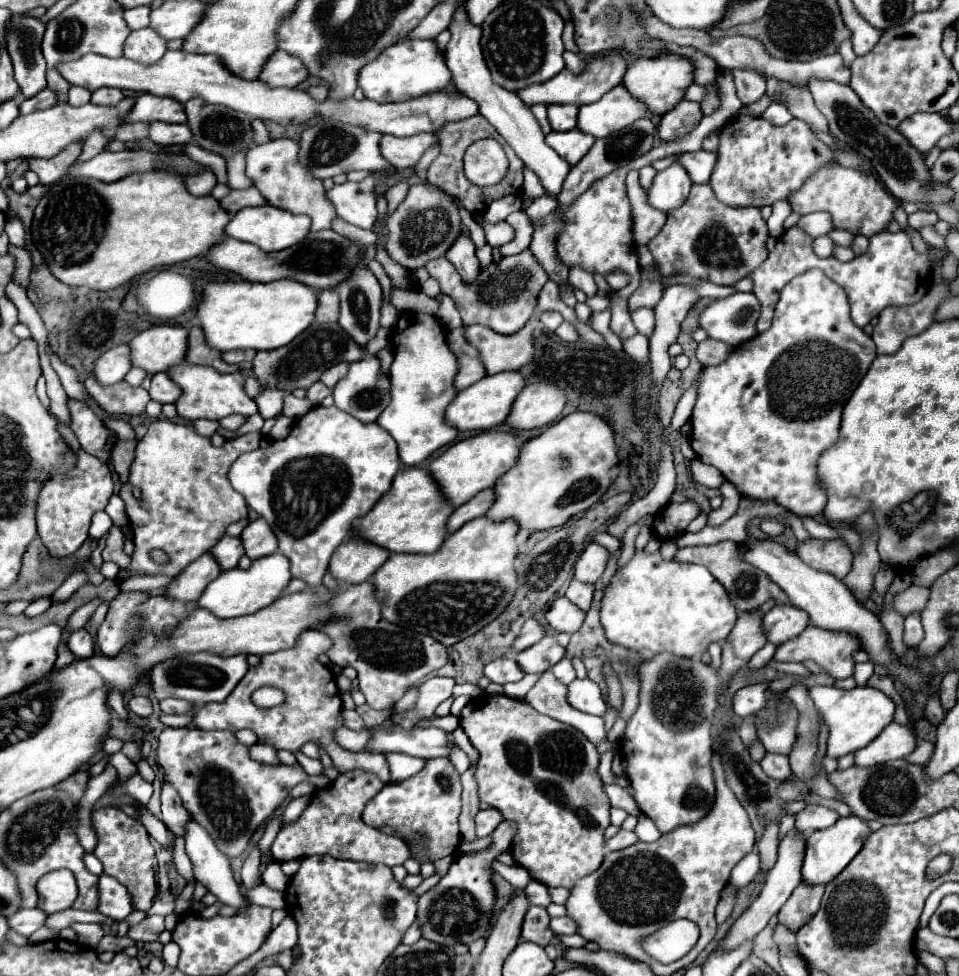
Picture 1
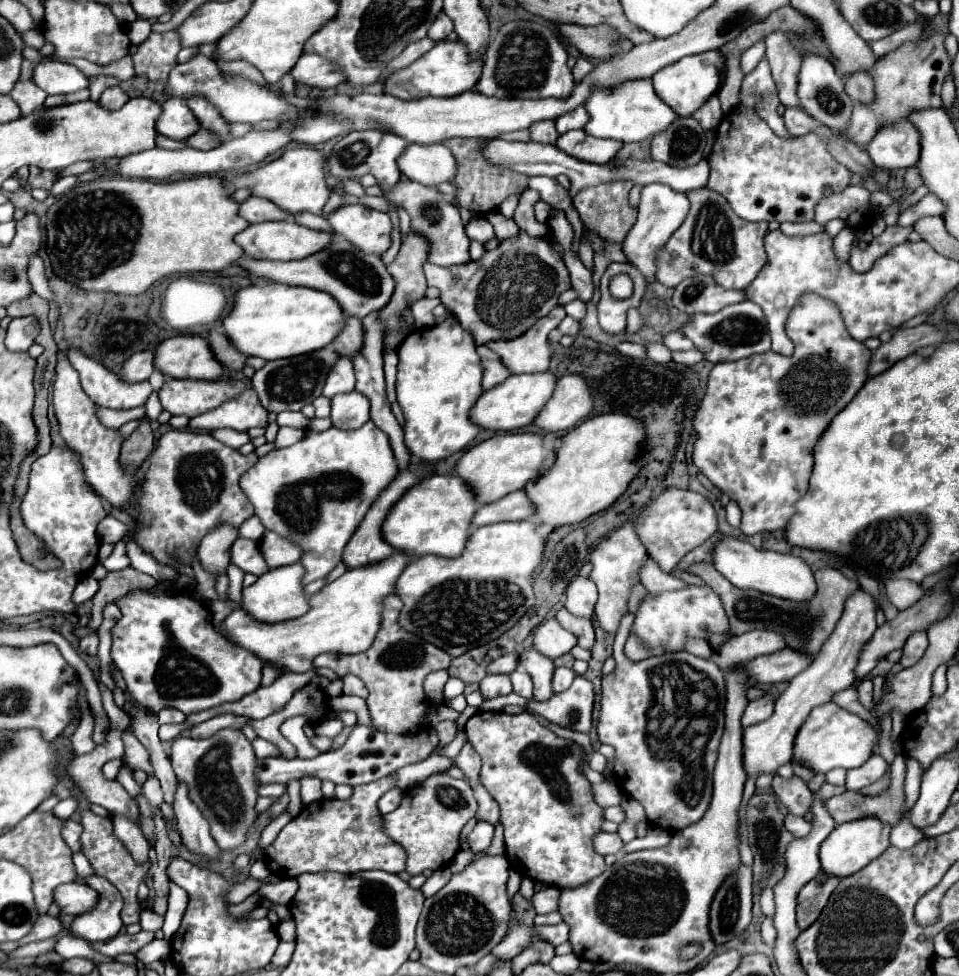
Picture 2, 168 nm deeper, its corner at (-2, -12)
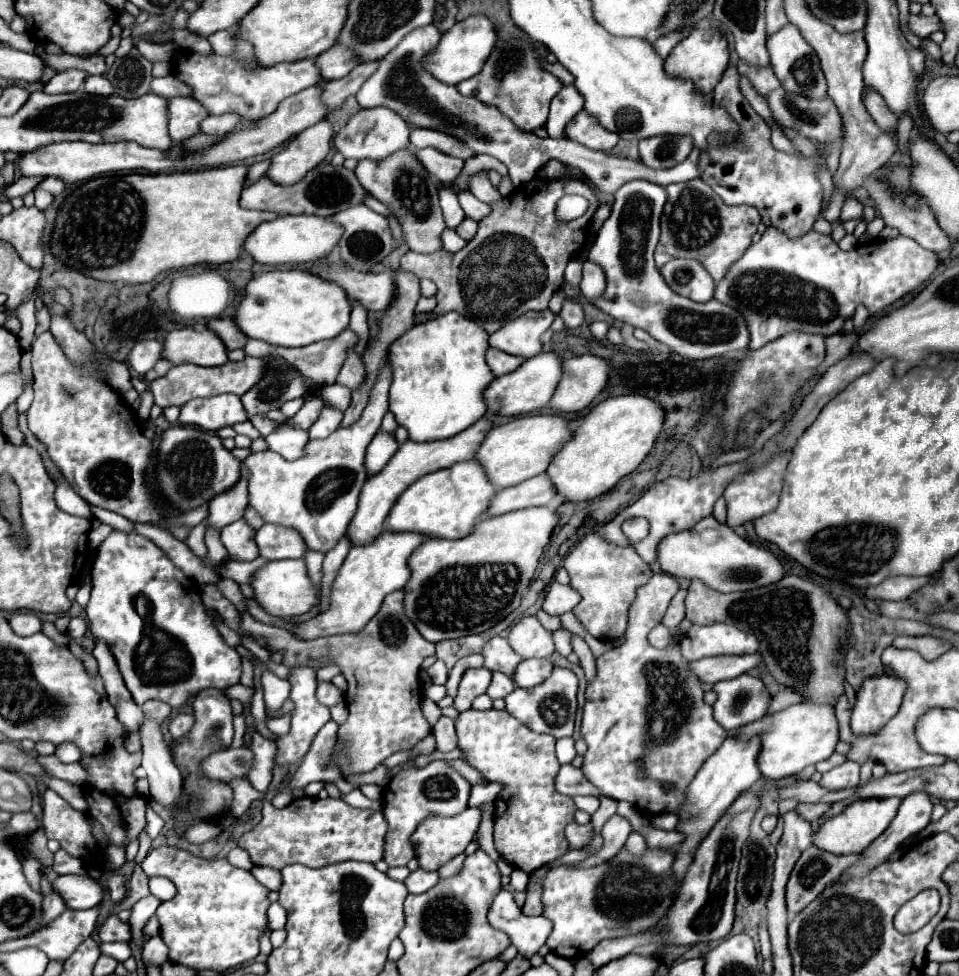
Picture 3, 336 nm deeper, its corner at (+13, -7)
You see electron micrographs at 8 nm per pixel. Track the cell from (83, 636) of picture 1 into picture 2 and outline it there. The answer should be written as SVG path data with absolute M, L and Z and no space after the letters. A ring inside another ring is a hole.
M85 636L79 640L79 650L83 654L89 654L89 656L97 656L97 646L99 646L99 638L97 636Z

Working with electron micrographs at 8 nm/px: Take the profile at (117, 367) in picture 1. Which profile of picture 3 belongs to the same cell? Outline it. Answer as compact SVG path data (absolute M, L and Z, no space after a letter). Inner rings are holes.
M138 341L128 355L128 365L138 371L140 375L146 375L154 363L162 357L162 341Z

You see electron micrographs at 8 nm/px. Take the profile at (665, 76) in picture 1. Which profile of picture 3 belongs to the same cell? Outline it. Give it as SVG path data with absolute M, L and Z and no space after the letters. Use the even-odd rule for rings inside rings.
M716 27L694 29L686 39L682 39L674 47L670 57L666 59L666 69L668 69L668 73L672 73L672 77L690 79L690 81L694 81L696 89L700 89L702 93L710 93L716 87L716 83L720 81L722 73L726 71L728 61L730 61L728 41L720 29L716 29Z

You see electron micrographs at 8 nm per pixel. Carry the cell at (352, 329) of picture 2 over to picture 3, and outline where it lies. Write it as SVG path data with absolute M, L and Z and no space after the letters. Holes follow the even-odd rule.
M348 353L348 359L344 361L338 377L336 377L336 383L338 385L344 385L348 387L350 391L354 389L360 389L360 385L366 381L366 367L364 367L364 361L354 353Z

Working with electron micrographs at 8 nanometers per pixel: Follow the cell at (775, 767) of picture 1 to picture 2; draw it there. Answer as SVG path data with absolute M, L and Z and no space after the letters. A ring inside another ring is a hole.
M773 776L771 788L779 796L779 800L789 808L791 814L803 816L809 810L813 794L801 782L801 778L781 778L781 776Z

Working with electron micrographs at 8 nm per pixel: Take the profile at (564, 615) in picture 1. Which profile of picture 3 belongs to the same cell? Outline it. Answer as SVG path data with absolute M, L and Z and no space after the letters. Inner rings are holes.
M522 617L508 633L510 647L522 657L550 657L554 653L552 633L546 631L536 617Z

